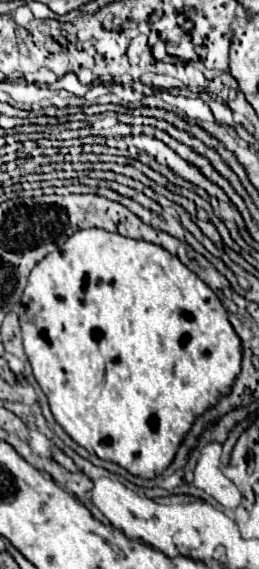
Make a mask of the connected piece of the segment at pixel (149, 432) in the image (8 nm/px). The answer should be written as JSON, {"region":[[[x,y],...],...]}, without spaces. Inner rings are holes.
{"region":[[[83,229],[73,233],[59,249],[55,249],[35,265],[21,299],[19,323],[23,331],[25,355],[29,357],[39,387],[47,395],[55,421],[65,429],[65,433],[73,441],[77,441],[89,453],[95,453],[103,461],[117,463],[131,475],[143,479],[155,479],[169,467],[169,463],[177,453],[177,447],[181,445],[185,433],[191,429],[195,417],[205,413],[211,405],[215,405],[219,395],[229,393],[233,379],[241,371],[241,339],[233,331],[227,313],[219,297],[213,293],[213,289],[197,273],[189,271],[175,255],[171,255],[163,247],[147,241],[129,239],[117,233],[109,233],[105,229]]]}

